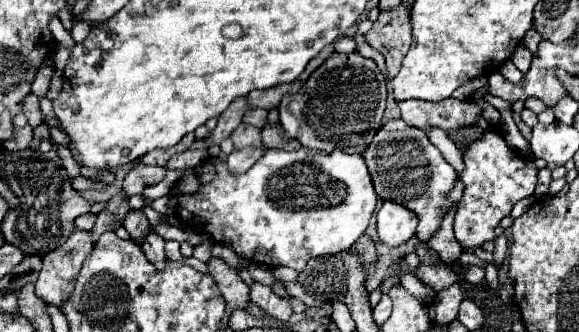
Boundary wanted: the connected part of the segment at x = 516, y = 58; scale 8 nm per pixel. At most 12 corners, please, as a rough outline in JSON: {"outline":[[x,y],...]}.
{"outline":[[518,46],[512,62],[520,72],[528,72],[532,54]]}

